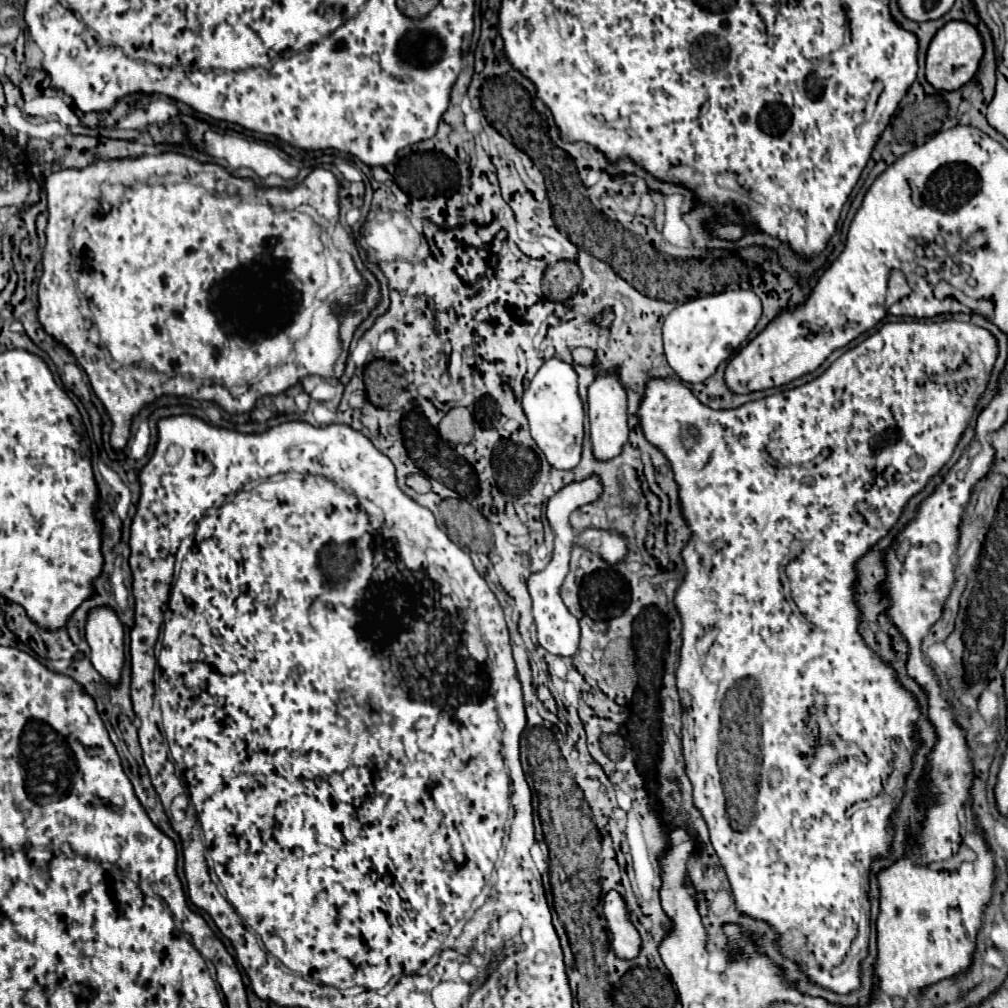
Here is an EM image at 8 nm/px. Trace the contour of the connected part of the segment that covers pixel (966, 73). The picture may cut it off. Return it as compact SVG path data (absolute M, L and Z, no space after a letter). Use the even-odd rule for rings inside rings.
M949 21L937 31L937 35L933 37L933 41L929 45L927 81L939 91L941 89L943 91L959 89L961 85L965 85L967 81L973 79L983 53L985 53L985 45L981 43L981 33L977 31L975 25L971 25L967 21Z

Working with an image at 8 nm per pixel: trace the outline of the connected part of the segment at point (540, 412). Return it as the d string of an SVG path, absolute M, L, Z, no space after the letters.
M557 357L549 359L533 377L523 399L523 413L529 421L531 437L547 457L553 469L573 469L581 459L583 445L583 405L577 395L577 373L571 363L561 363Z

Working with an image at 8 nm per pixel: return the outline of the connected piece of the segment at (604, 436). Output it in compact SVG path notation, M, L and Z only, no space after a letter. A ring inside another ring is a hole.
M599 375L591 387L589 387L589 423L591 423L591 445L593 445L593 457L597 461L611 461L615 459L629 435L627 429L627 395L623 385L617 381L615 375Z

